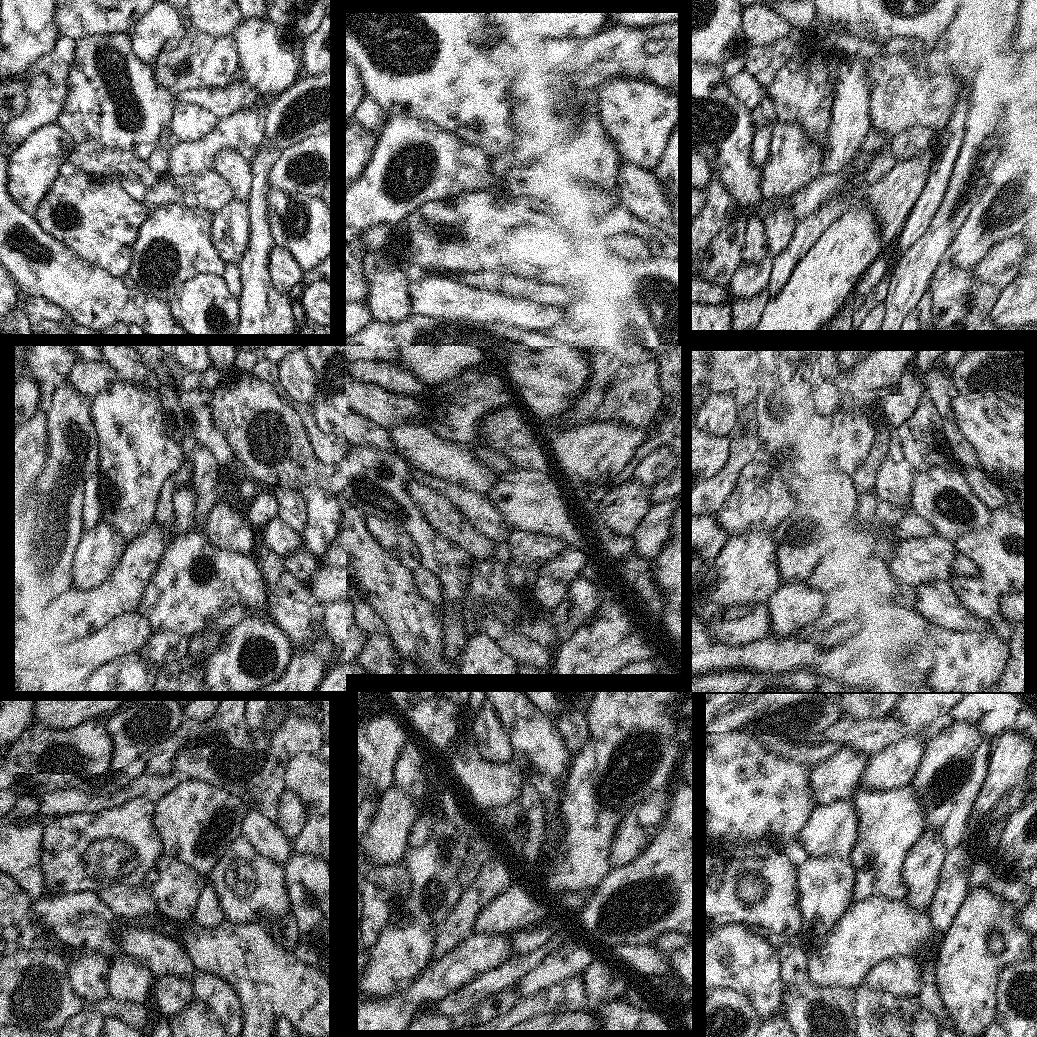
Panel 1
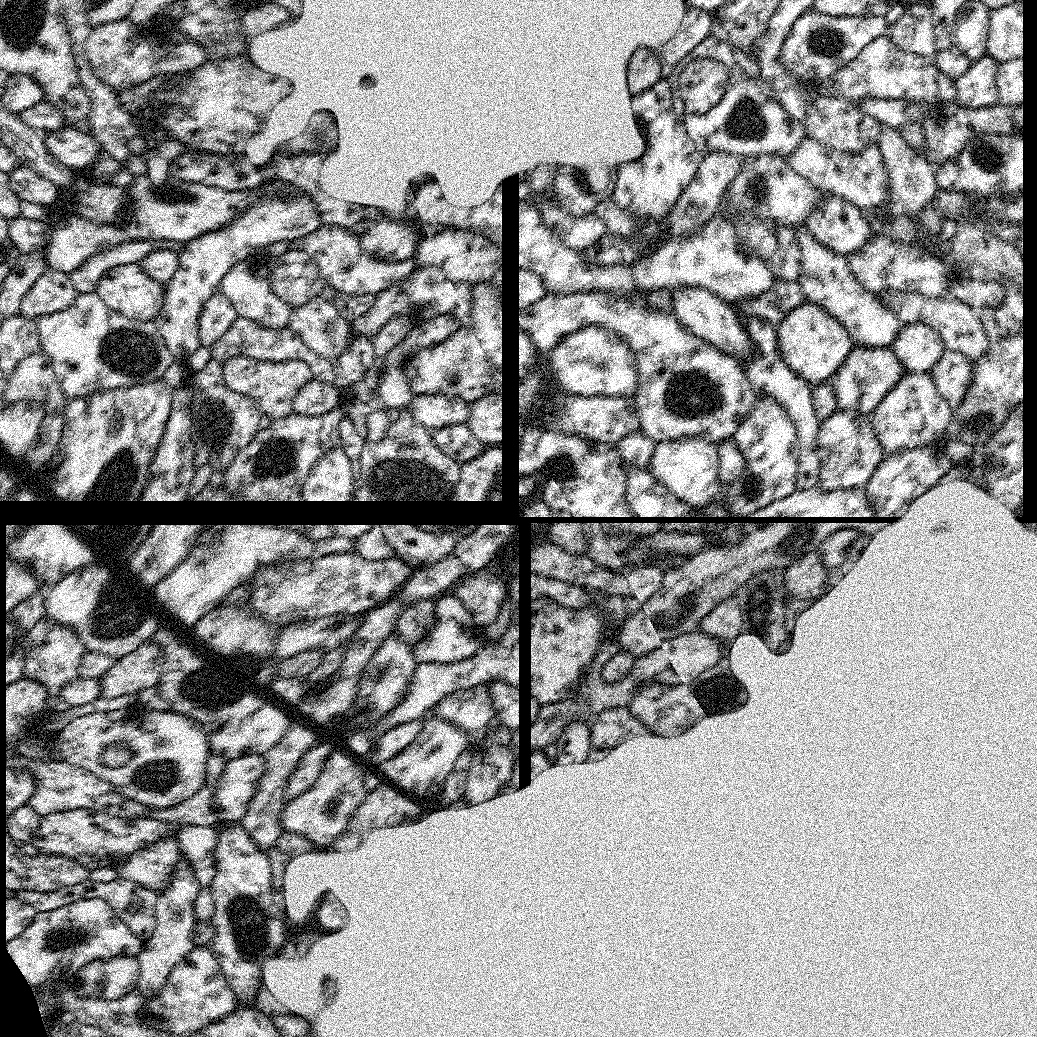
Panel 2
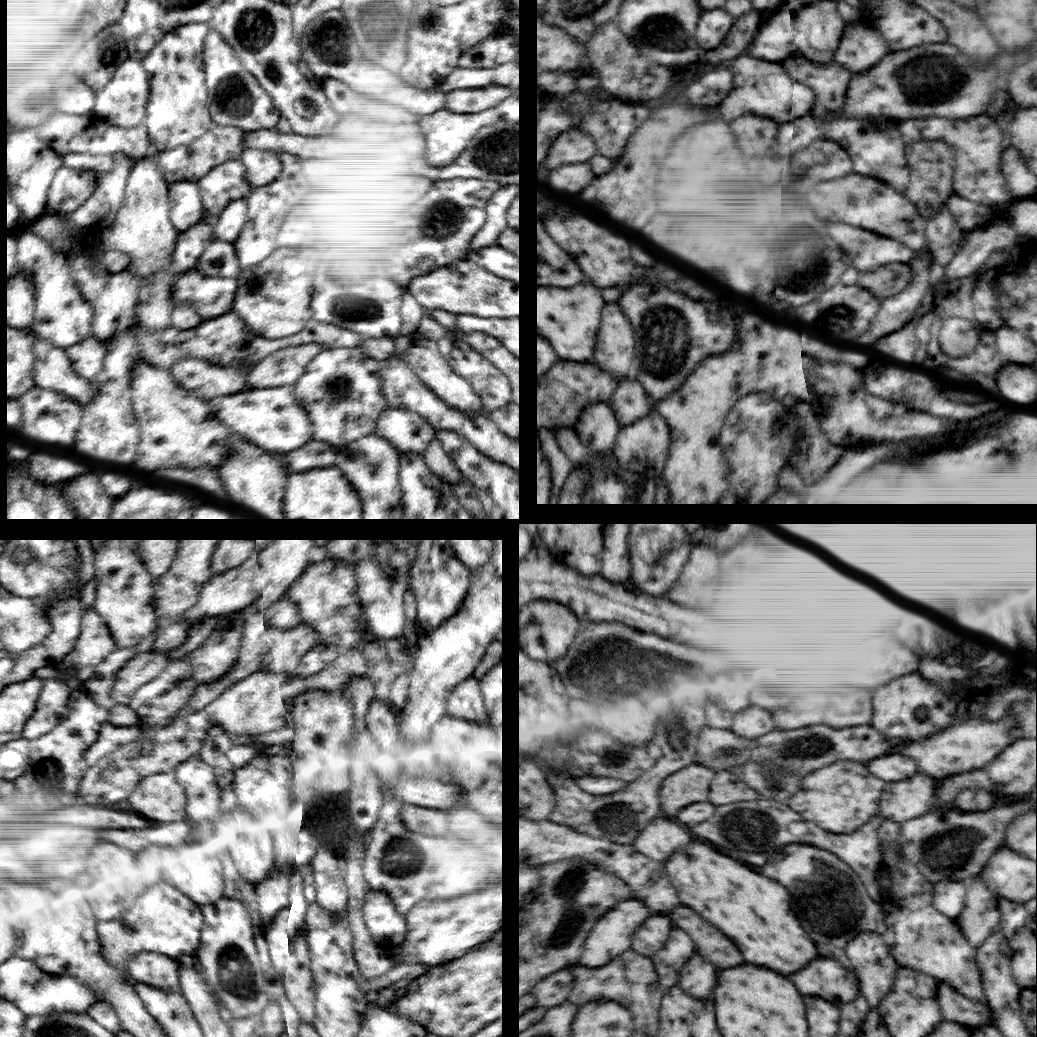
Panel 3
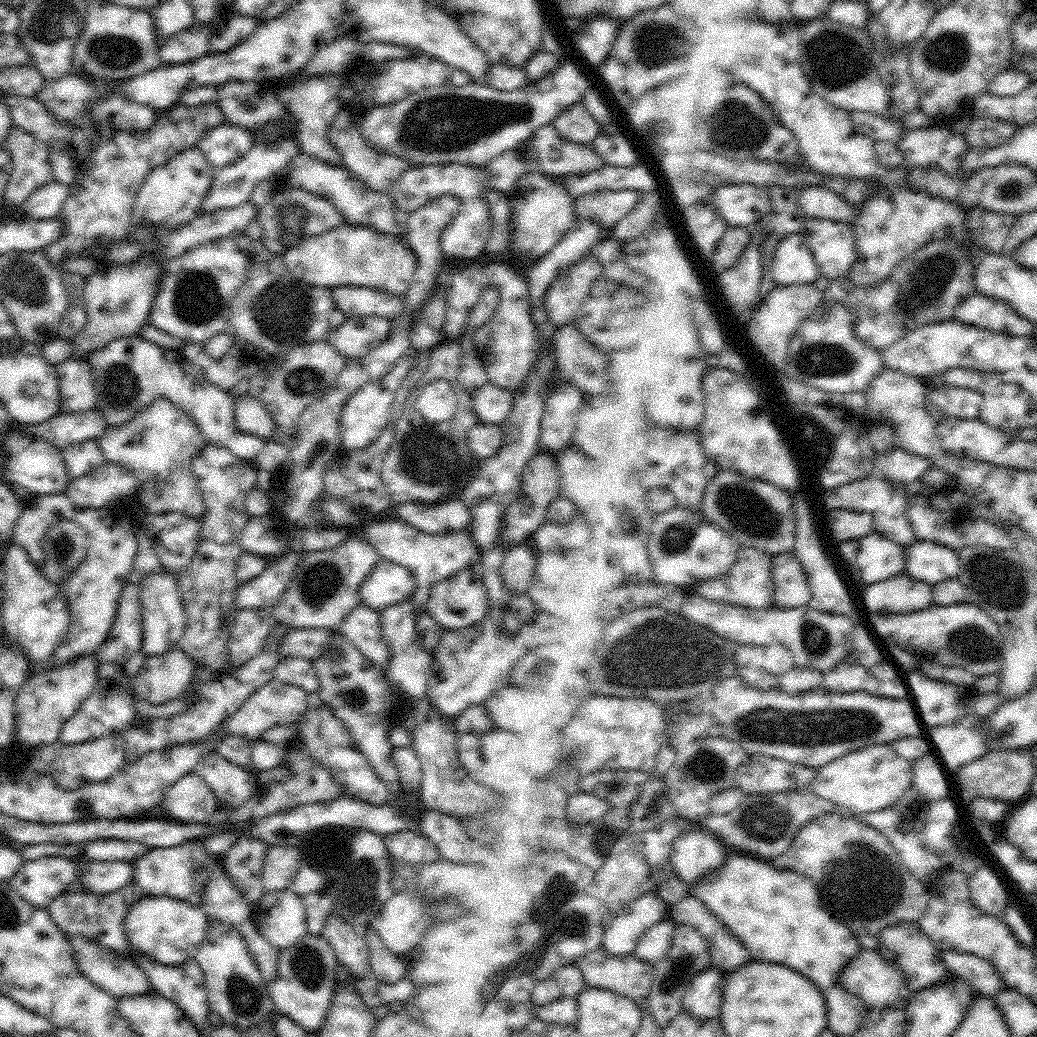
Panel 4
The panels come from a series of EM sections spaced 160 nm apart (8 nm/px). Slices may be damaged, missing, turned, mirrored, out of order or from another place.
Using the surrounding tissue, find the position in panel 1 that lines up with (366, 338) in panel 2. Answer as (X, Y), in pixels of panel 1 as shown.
(422, 853)

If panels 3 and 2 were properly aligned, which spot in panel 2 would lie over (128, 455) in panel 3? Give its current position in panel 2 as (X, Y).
(619, 361)

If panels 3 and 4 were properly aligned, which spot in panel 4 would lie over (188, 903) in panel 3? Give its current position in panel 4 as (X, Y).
(181, 914)

